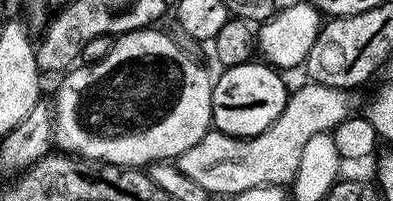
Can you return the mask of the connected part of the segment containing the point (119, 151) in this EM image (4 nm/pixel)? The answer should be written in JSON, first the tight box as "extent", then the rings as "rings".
{"extent":[53,26,212,168],"rings":[[[150,26],[120,35],[105,58],[95,64],[72,67],[62,77],[64,80],[53,99],[53,144],[60,153],[134,168],[153,164],[157,160],[177,158],[189,150],[189,146],[201,142],[203,135],[212,127],[212,77],[207,77],[208,69],[203,64],[182,53],[166,31],[155,30]]]}

